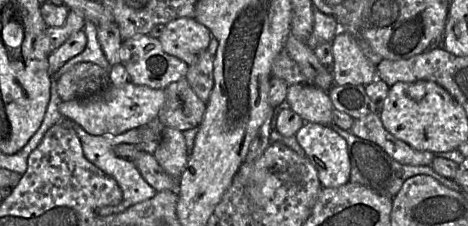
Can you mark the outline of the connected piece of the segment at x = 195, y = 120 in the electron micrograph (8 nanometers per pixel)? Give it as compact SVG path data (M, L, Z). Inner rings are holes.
M187 78L169 84L165 92L165 103L158 116L164 127L181 132L199 127L206 104L195 94Z

